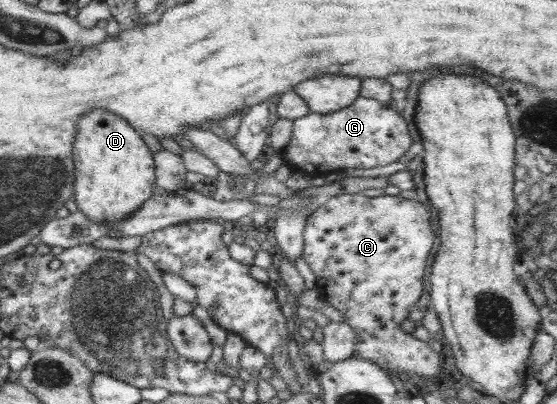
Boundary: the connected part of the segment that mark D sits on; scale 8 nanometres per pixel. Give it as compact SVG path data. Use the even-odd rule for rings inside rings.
M97 109L88 111L77 125L77 139L73 143L75 163L75 201L79 209L95 223L121 220L138 210L152 195L155 187L155 160L143 142L141 134L133 129L124 117Z

